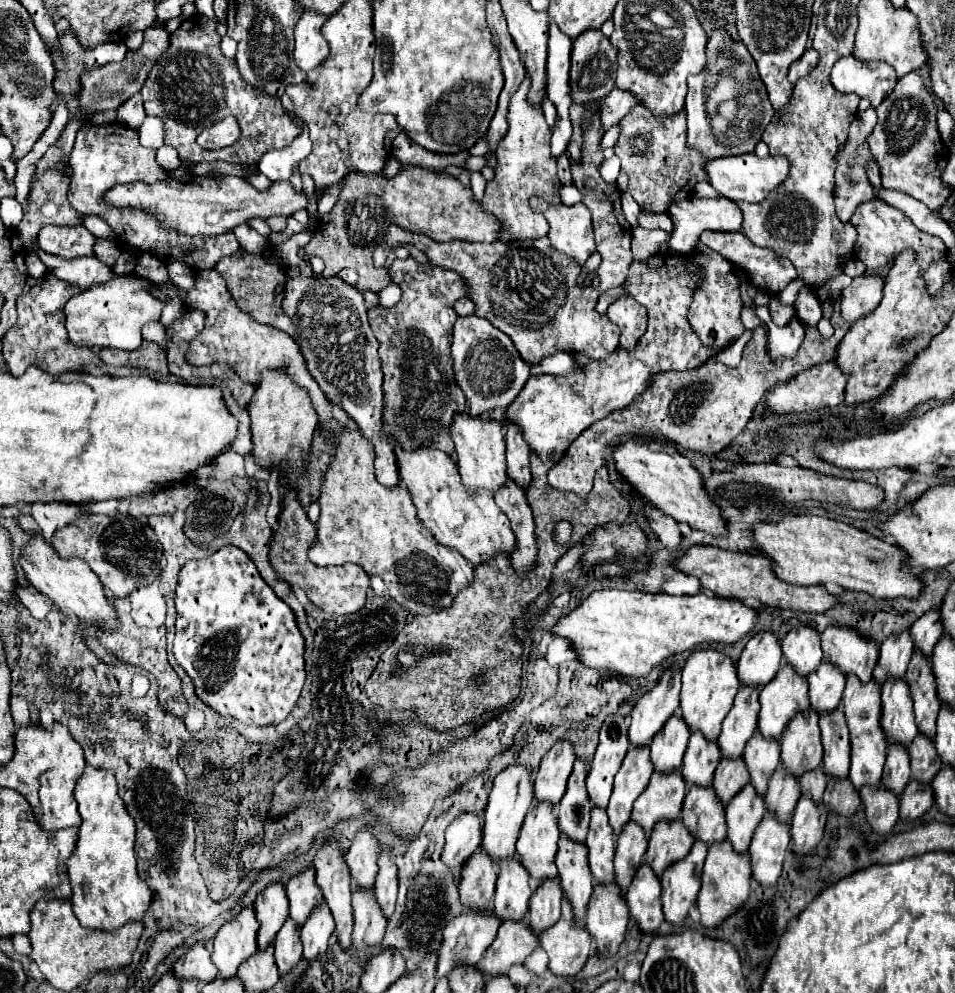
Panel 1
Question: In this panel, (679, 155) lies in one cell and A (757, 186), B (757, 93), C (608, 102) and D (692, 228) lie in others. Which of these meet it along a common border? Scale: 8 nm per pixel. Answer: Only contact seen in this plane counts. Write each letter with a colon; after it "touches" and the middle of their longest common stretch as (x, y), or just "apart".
A: touches (705, 170)
B: touches (686, 136)
C: touches (627, 113)
D: touches (683, 199)

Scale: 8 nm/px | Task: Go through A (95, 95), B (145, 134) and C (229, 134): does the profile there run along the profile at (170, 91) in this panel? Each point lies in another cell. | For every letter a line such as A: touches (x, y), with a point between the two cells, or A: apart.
A: touches (156, 63)
B: touches (163, 124)
C: touches (210, 127)

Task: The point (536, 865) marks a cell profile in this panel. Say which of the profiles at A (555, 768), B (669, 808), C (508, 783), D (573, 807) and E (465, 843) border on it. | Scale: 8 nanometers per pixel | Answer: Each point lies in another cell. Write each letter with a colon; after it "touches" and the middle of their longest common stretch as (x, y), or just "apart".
A: touches (545, 802)
B: apart
C: touches (520, 829)
D: touches (556, 822)
E: apart

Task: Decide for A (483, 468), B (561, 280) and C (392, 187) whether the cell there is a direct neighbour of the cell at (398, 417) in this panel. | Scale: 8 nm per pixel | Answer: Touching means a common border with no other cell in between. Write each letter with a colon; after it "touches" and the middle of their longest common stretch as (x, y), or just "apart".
A: touches (455, 417)
B: touches (460, 275)
C: touches (389, 275)

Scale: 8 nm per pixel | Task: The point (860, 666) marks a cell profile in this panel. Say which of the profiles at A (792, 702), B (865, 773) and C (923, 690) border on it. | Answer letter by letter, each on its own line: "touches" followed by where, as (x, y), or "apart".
A: apart
B: touches (859, 679)
C: apart

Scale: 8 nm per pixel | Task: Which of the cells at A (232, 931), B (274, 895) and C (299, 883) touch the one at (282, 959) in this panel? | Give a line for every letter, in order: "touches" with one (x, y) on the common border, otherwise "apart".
A: apart
B: touches (280, 929)
C: touches (293, 923)

